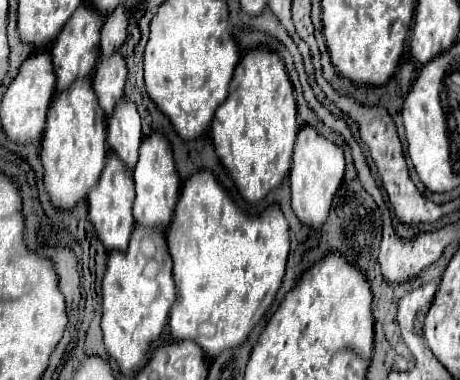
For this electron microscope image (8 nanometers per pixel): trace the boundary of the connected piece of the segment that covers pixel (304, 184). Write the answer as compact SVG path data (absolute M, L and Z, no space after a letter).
M302 127L294 147L294 159L290 169L290 189L292 189L292 209L300 223L320 229L330 213L332 199L344 177L344 153L332 141L316 133L314 127Z

